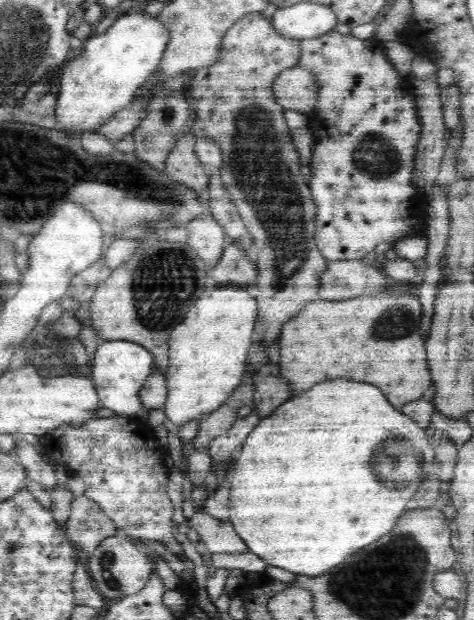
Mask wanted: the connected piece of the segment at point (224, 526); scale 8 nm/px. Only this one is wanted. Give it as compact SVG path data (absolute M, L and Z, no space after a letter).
M206 509L194 513L186 520L192 530L196 530L200 540L212 553L246 553L246 542L236 533L234 526L229 522L218 520L210 516Z

